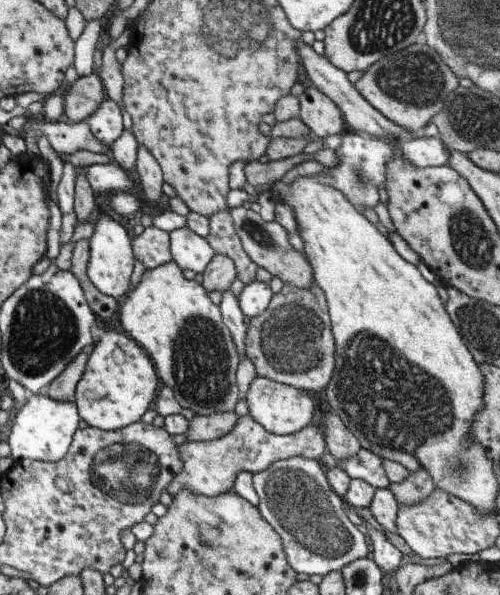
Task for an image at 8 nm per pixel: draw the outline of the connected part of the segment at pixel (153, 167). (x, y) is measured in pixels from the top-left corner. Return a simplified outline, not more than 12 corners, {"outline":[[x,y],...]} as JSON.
{"outline":[[138,146],[135,175],[149,204],[159,204],[162,168],[149,149]]}

